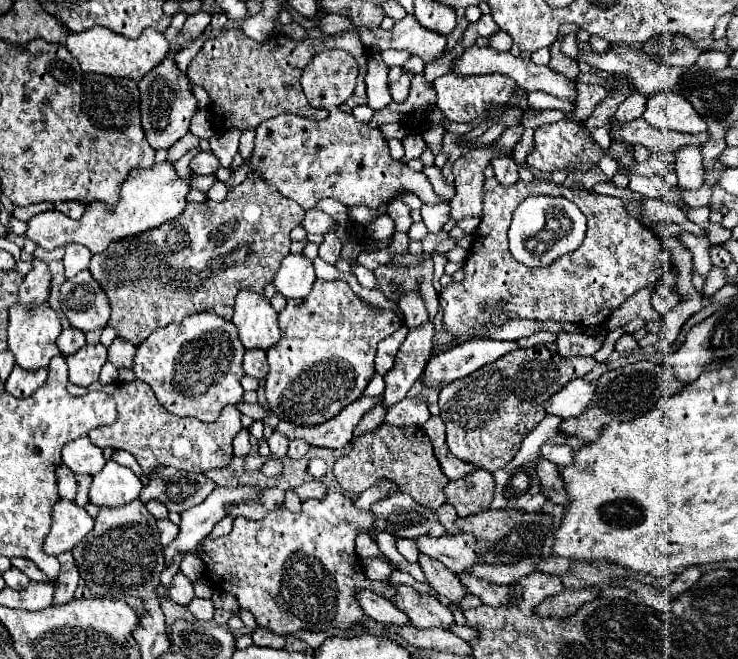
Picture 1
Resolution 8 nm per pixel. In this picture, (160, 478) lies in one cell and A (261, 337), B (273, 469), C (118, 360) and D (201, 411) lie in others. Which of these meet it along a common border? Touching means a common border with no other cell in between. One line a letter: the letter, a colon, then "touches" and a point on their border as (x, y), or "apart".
A: apart
B: apart
C: apart
D: apart

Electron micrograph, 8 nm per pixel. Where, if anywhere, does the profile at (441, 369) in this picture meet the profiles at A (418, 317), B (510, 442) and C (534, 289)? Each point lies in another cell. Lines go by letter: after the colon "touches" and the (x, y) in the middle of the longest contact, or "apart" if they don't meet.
A: apart
B: touches (480, 368)
C: touches (472, 339)

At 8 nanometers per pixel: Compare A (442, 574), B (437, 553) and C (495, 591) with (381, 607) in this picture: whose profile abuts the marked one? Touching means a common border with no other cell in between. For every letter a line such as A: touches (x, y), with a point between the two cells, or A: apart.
A: apart
B: apart
C: apart

